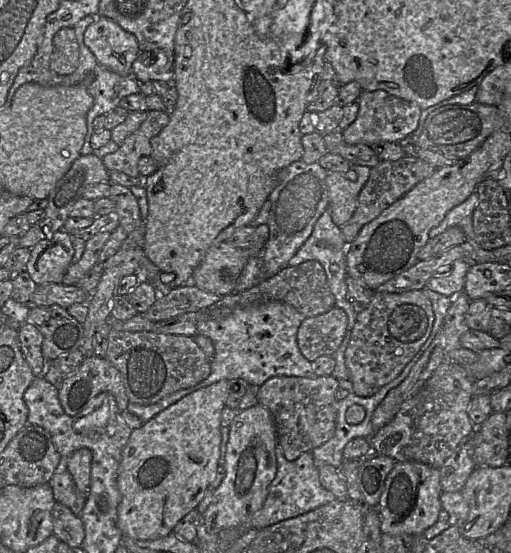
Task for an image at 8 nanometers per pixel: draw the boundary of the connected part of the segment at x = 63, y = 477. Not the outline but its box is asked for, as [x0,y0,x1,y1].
[50,459,87,516]

